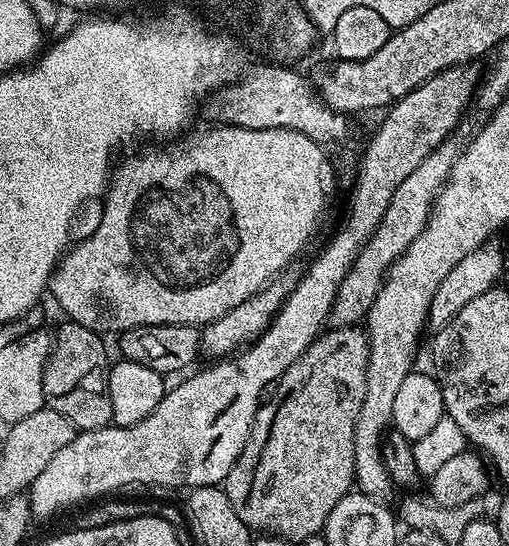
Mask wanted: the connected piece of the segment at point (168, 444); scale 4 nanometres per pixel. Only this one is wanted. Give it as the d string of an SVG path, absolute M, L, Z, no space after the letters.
M473 64L452 66L435 77L428 78L419 84L407 96L388 107L381 127L373 134L365 155L361 158L361 171L357 174L357 183L349 194L349 211L341 222L341 227L333 234L333 239L326 244L321 255L309 266L306 274L302 273L297 279L297 287L289 293L287 300L281 305L279 313L273 317L273 323L249 343L240 352L217 361L206 370L198 374L190 373L186 382L177 387L166 389L159 404L143 421L134 426L114 426L112 424L98 430L83 430L71 440L65 448L52 457L47 468L35 477L27 489L29 508L34 519L53 518L60 510L72 511L78 504L88 503L90 500L100 499L102 496L121 492L124 486L215 486L224 483L227 472L231 472L231 464L235 464L235 456L243 452L243 444L247 440L247 432L251 428L252 417L259 403L262 401L265 389L272 387L279 378L295 364L295 360L306 357L318 334L322 333L327 319L330 317L333 301L337 298L337 290L341 286L343 276L357 259L357 254L367 244L367 240L377 231L379 220L383 220L383 212L387 212L387 204L391 204L391 196L423 160L450 137L449 134L457 121L465 114L465 109L471 106L475 98L475 91L479 85L479 70Z

